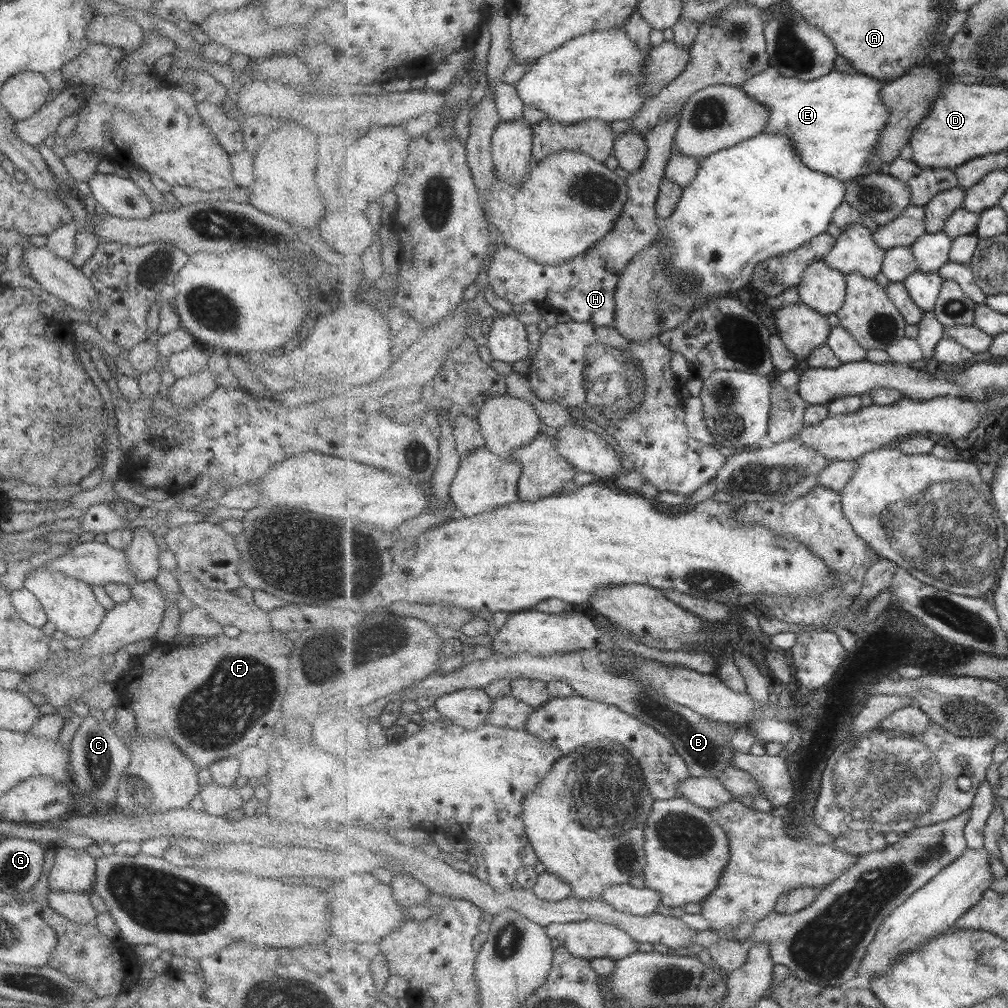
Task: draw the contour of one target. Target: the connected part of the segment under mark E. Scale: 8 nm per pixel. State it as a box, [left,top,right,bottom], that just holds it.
[743,67,890,183]

